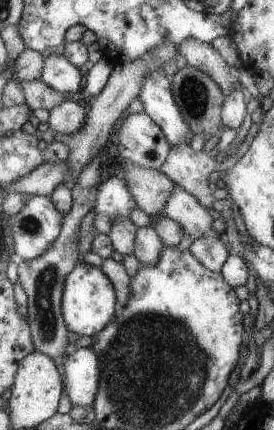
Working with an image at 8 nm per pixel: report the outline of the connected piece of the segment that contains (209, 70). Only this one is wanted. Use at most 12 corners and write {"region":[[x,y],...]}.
{"region":[[186,38],[178,53],[218,85],[225,97],[236,82],[211,43]]}

